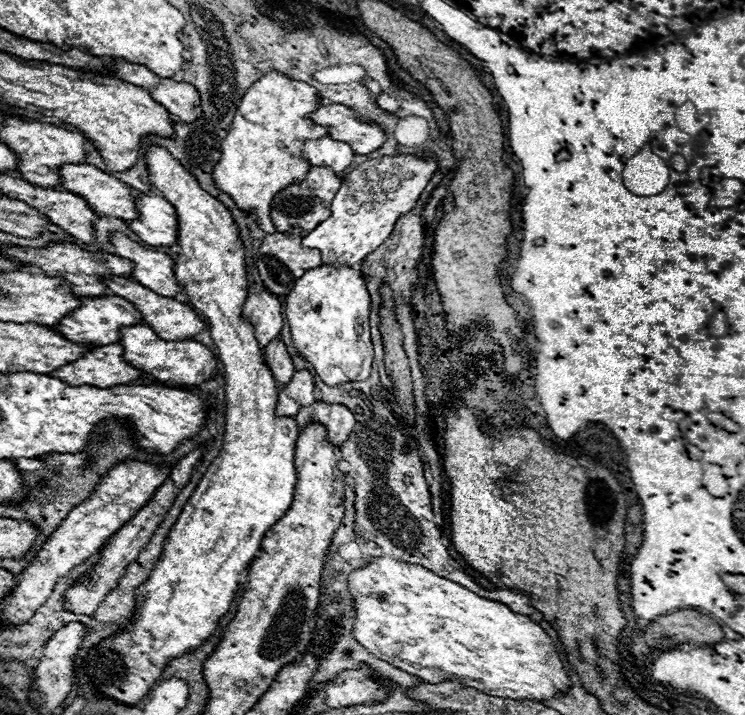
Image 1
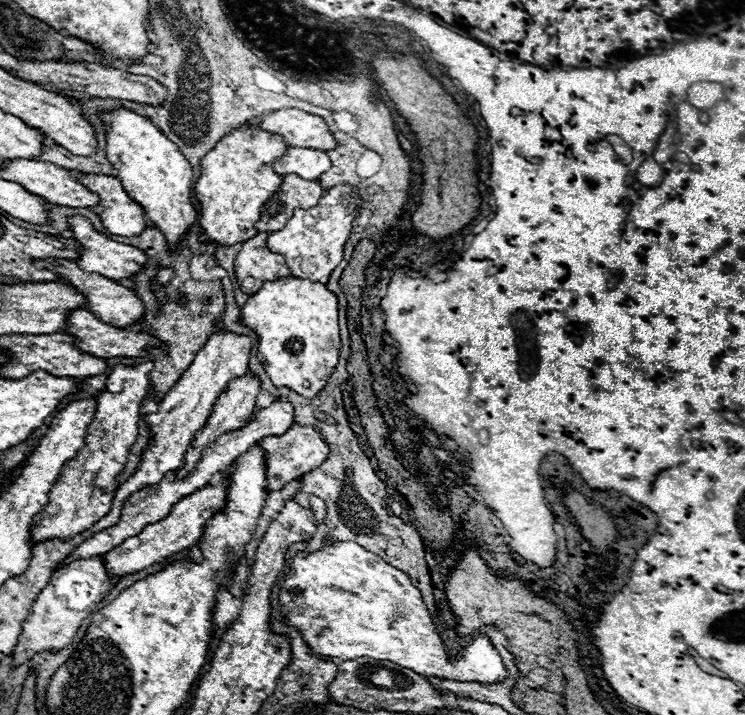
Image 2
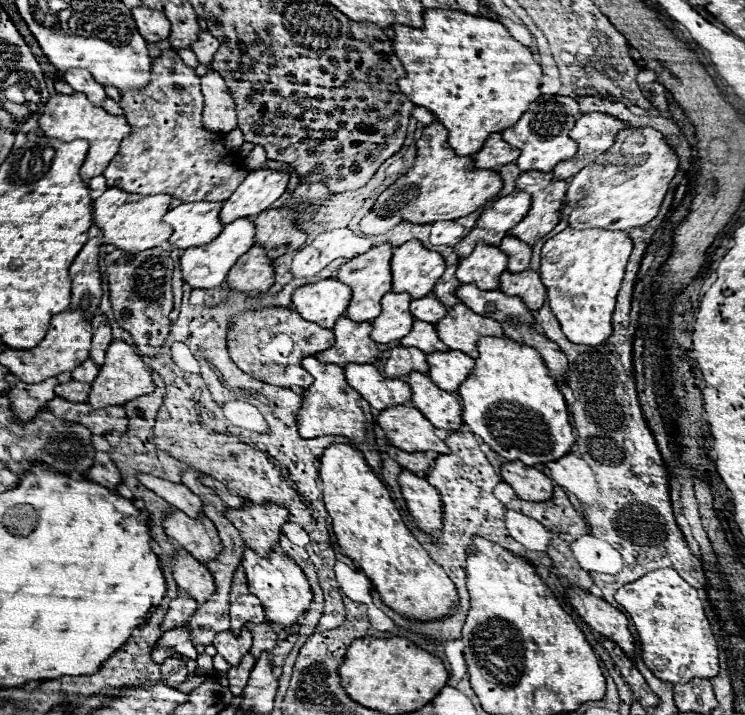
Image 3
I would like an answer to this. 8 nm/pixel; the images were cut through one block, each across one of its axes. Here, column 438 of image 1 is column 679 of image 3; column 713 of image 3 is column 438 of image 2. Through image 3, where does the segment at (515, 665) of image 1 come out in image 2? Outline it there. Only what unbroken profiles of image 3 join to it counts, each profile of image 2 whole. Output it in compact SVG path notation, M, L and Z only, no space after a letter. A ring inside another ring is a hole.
M338 542L312 554L296 554L292 558L292 572L286 574L286 580L282 582L280 604L284 618L288 618L286 622L302 632L302 638L316 654L340 660L354 660L362 656L374 660L390 660L424 676L458 682L496 684L508 678L502 656L496 652L486 634L478 634L464 648L460 648L456 656L448 656L448 646L436 632L436 624L432 622L430 612L422 600L422 592L412 584L408 574L396 570L380 556L364 550L356 542Z

